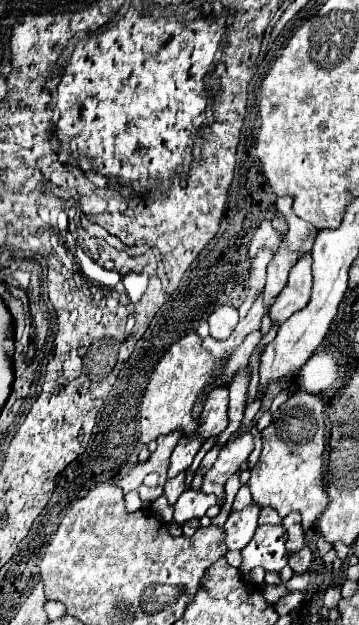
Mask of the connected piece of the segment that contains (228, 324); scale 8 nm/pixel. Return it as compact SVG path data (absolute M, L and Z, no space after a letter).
M220 306L208 318L210 336L216 338L216 340L228 338L232 334L232 330L236 328L236 324L238 324L238 310L232 308L232 306Z

